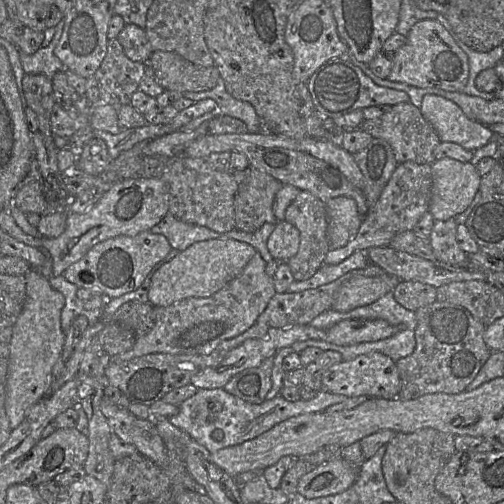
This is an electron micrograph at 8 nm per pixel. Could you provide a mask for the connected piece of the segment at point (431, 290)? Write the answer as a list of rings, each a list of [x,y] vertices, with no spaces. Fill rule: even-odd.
[[[400,280],[393,289],[393,297],[405,309],[416,312],[436,301],[436,289],[429,284]]]

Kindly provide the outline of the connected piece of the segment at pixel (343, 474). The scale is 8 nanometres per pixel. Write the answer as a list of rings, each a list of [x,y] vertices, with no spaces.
[[[333,457],[304,474],[296,492],[307,499],[342,493],[356,480],[358,467],[341,457]]]

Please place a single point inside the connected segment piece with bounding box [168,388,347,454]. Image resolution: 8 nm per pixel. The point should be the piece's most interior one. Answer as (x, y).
(215, 419)

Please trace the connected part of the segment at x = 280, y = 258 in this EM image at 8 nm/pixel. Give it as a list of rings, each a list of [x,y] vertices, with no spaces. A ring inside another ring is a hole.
[[[269,219],[265,246],[277,262],[286,262],[298,249],[298,231],[285,220]]]

